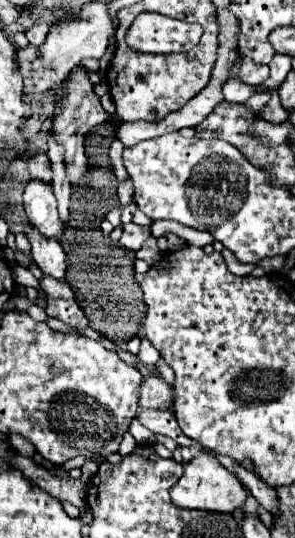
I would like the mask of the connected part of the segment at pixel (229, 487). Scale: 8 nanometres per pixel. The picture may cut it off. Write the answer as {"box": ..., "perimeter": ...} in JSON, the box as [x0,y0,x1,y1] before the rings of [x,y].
{"box":[170,450,246,512],"perimeter":[[[202,450],[198,456],[194,456],[186,466],[184,466],[184,474],[182,478],[176,482],[176,486],[172,486],[170,490],[172,502],[180,508],[188,508],[188,510],[214,510],[214,512],[234,512],[236,508],[240,508],[246,500],[246,488],[240,482],[240,478],[230,472],[228,468],[224,468],[218,458],[208,452]]]}

